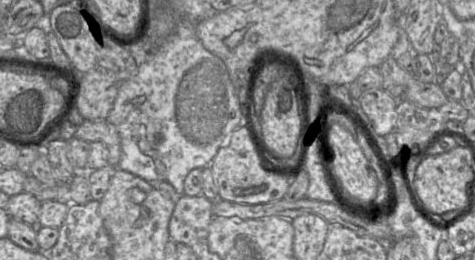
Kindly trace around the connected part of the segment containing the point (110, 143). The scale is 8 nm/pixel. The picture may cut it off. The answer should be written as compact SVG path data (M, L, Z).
M85 120L75 136L88 142L101 142L108 149L109 168L118 168L121 158L121 139L114 124L106 120Z

